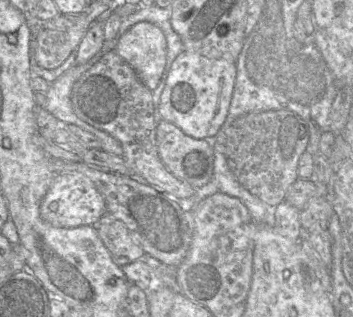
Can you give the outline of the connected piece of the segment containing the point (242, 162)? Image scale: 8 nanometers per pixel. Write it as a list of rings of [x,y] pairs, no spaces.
[[[271,110],[244,114],[223,129],[225,156],[237,181],[271,206],[283,202],[290,186],[298,179],[299,158],[309,142],[307,123],[292,111]]]

